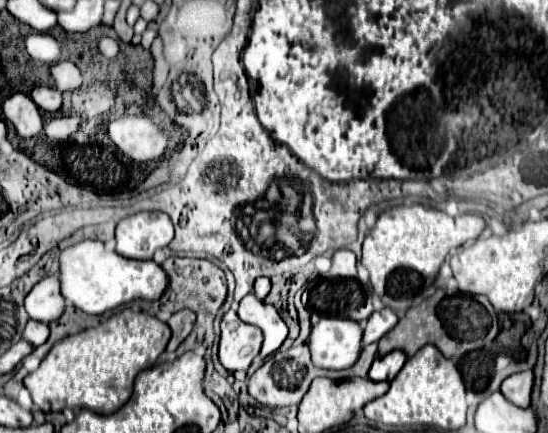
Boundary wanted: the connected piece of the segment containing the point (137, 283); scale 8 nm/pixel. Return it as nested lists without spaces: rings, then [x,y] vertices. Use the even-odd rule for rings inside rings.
[[[82,240],[60,254],[60,292],[86,314],[102,314],[130,300],[158,300],[168,286],[166,272],[154,260],[130,260],[108,252],[98,240]]]

